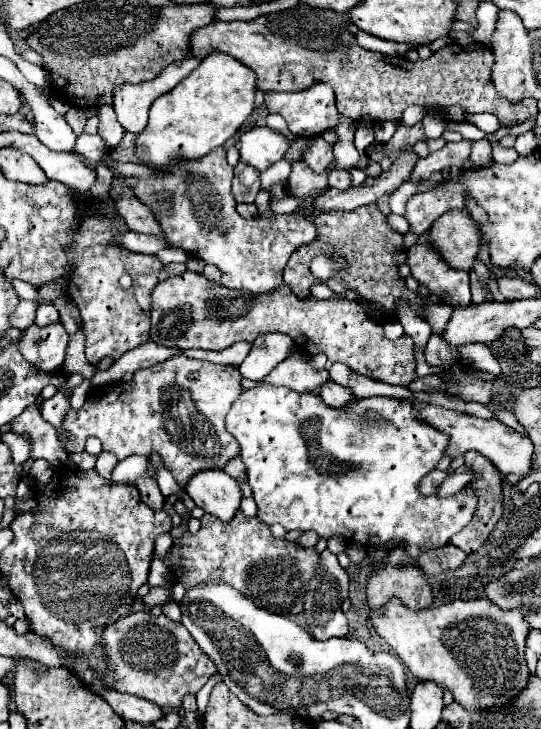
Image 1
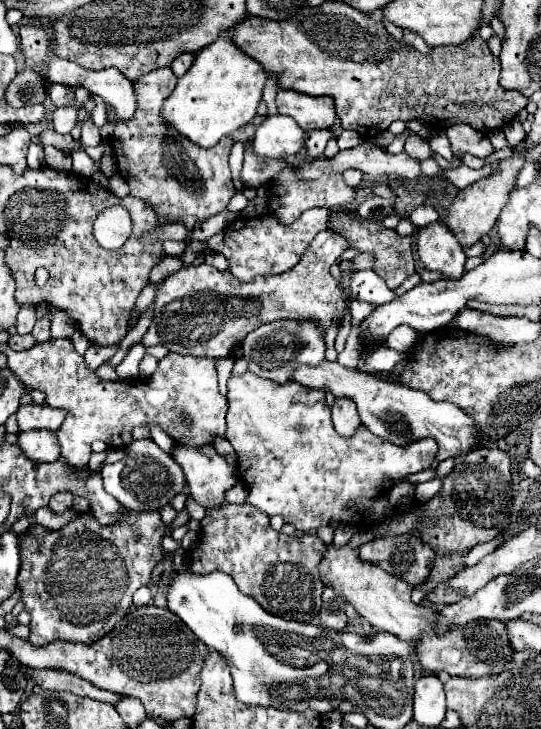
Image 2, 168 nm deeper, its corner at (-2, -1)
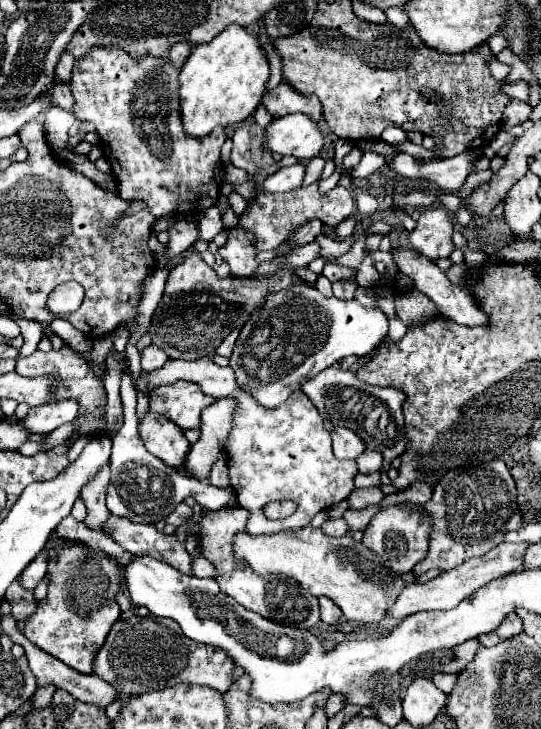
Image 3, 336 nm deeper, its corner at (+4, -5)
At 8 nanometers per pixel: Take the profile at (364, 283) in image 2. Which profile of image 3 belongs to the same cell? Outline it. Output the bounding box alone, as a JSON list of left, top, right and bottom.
[322,261,356,283]

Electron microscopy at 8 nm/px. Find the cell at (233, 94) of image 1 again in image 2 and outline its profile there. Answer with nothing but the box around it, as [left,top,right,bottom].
[164,35,268,147]

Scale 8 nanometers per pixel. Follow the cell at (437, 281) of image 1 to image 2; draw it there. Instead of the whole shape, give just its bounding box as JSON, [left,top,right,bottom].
[416,221,466,279]

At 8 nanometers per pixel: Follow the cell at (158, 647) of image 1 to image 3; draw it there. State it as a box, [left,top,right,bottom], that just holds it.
[92,615,234,695]

